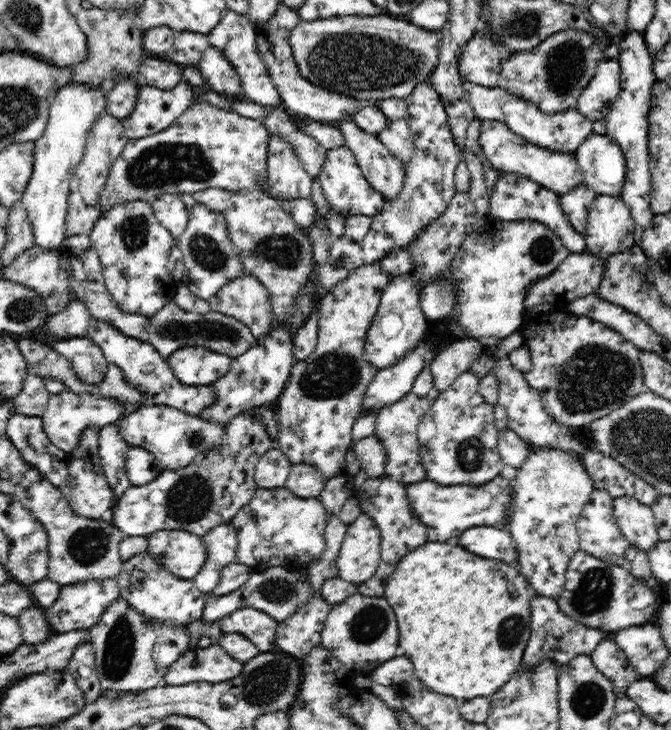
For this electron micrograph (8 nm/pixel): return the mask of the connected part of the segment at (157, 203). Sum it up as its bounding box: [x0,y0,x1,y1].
[150,194,189,241]

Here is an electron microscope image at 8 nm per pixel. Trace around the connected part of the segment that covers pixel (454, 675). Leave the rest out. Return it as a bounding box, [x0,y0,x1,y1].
[383,541,535,702]

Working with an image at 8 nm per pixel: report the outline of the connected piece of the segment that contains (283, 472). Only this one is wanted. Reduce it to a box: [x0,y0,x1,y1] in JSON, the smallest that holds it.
[255,446,293,489]

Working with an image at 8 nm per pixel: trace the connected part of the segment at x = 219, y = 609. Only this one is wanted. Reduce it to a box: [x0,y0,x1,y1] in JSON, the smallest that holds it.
[202,567,312,623]

